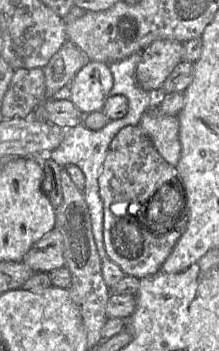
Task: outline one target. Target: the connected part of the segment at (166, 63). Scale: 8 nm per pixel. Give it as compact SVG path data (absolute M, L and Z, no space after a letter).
M157 40L143 50L136 68L137 85L148 92L162 94L161 87L175 67L183 61L184 45L175 40Z

